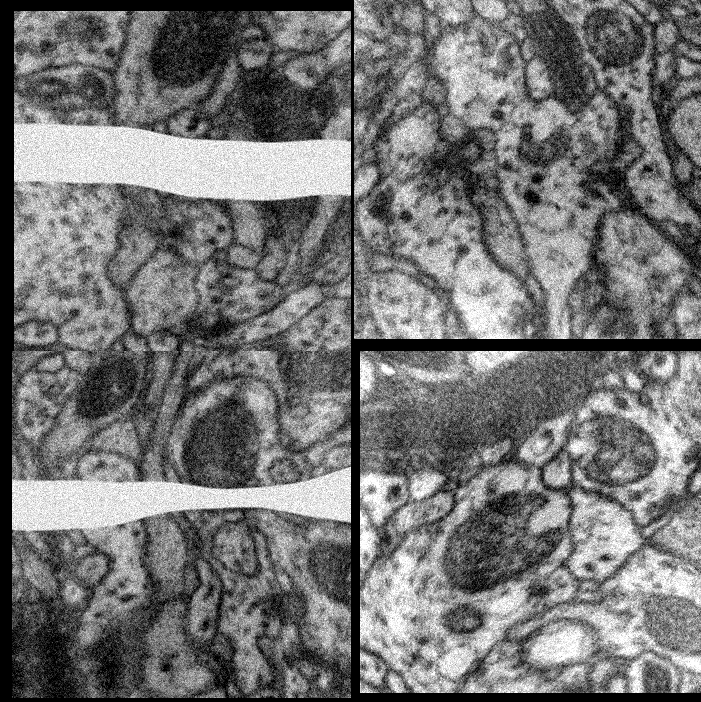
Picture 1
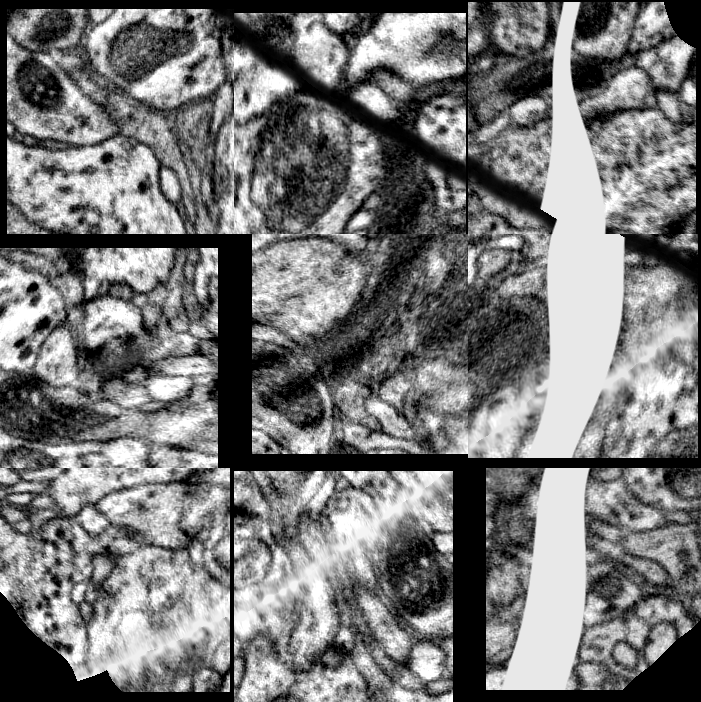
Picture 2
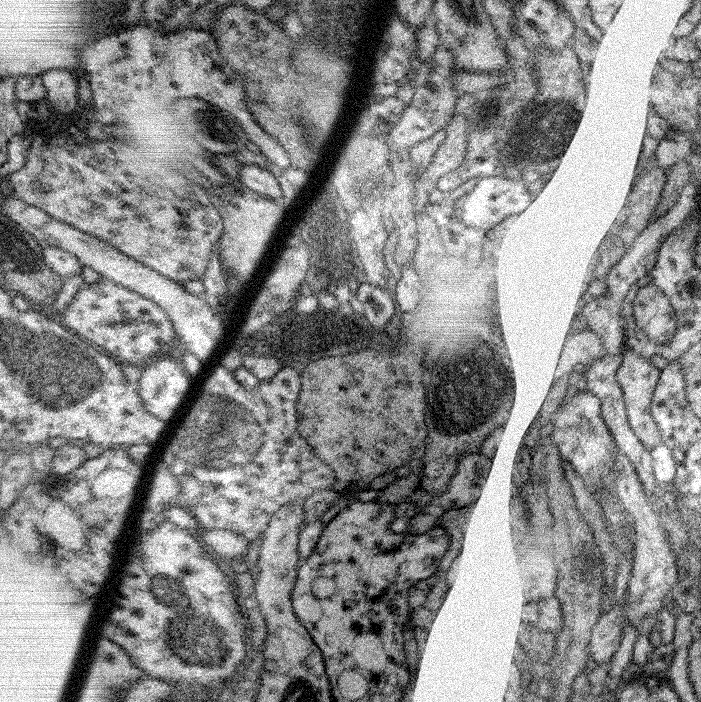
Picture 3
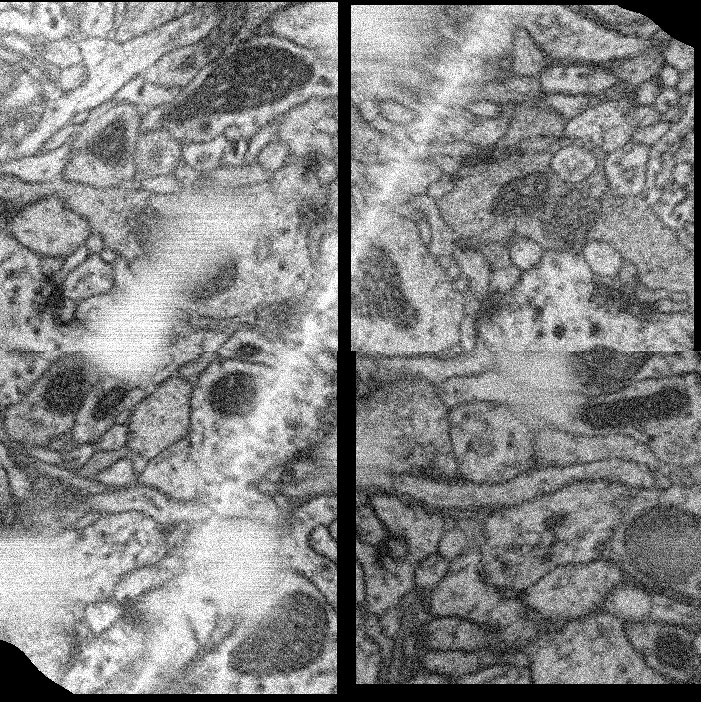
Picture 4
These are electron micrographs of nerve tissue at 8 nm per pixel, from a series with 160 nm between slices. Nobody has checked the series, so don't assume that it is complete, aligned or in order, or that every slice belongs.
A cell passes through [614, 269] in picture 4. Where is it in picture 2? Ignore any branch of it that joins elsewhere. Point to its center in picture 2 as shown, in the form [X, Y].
[55, 361]

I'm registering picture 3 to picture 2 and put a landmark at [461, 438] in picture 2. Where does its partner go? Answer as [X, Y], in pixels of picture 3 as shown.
[386, 171]

